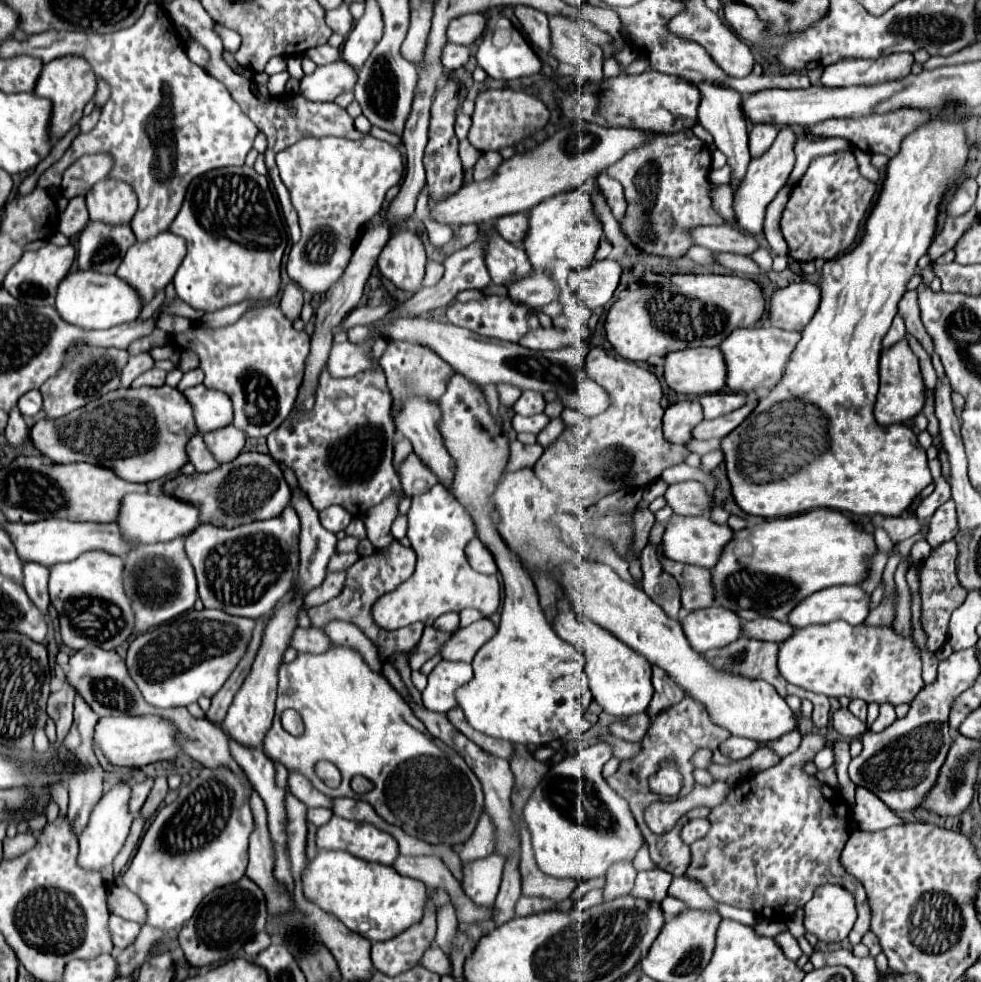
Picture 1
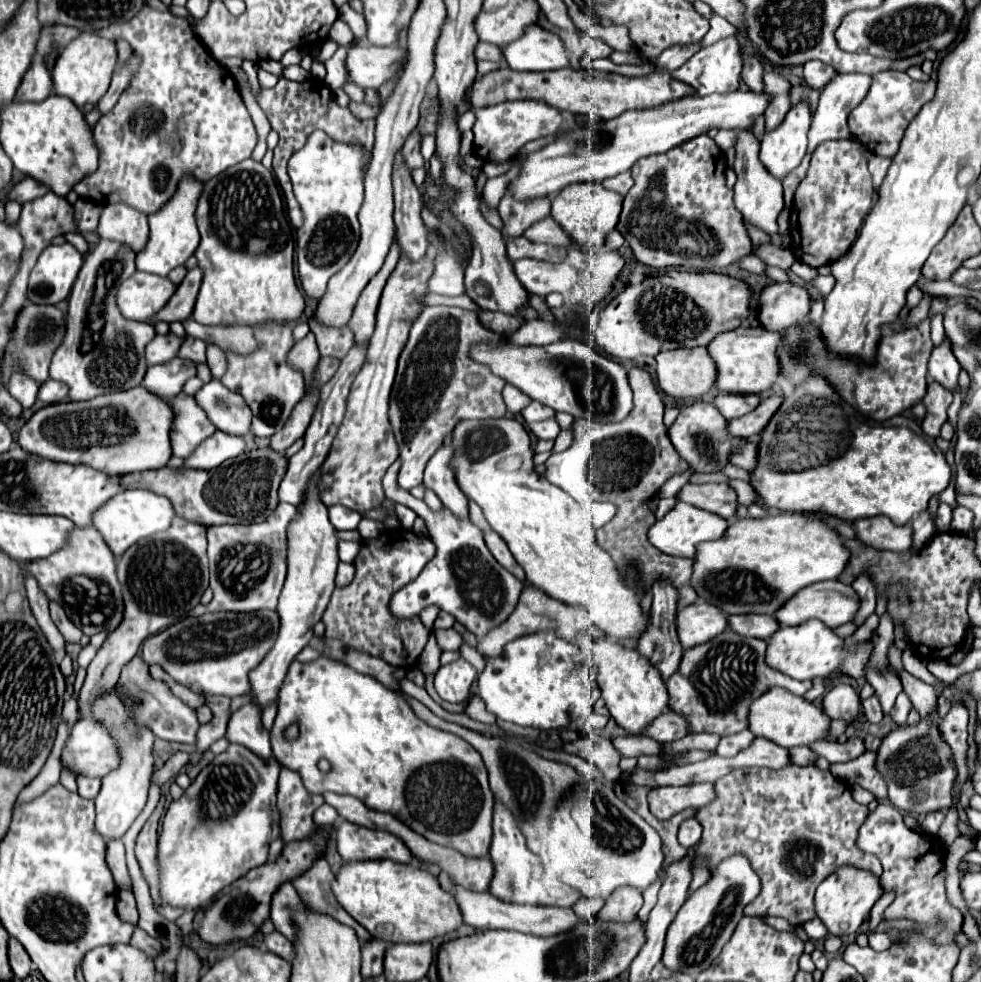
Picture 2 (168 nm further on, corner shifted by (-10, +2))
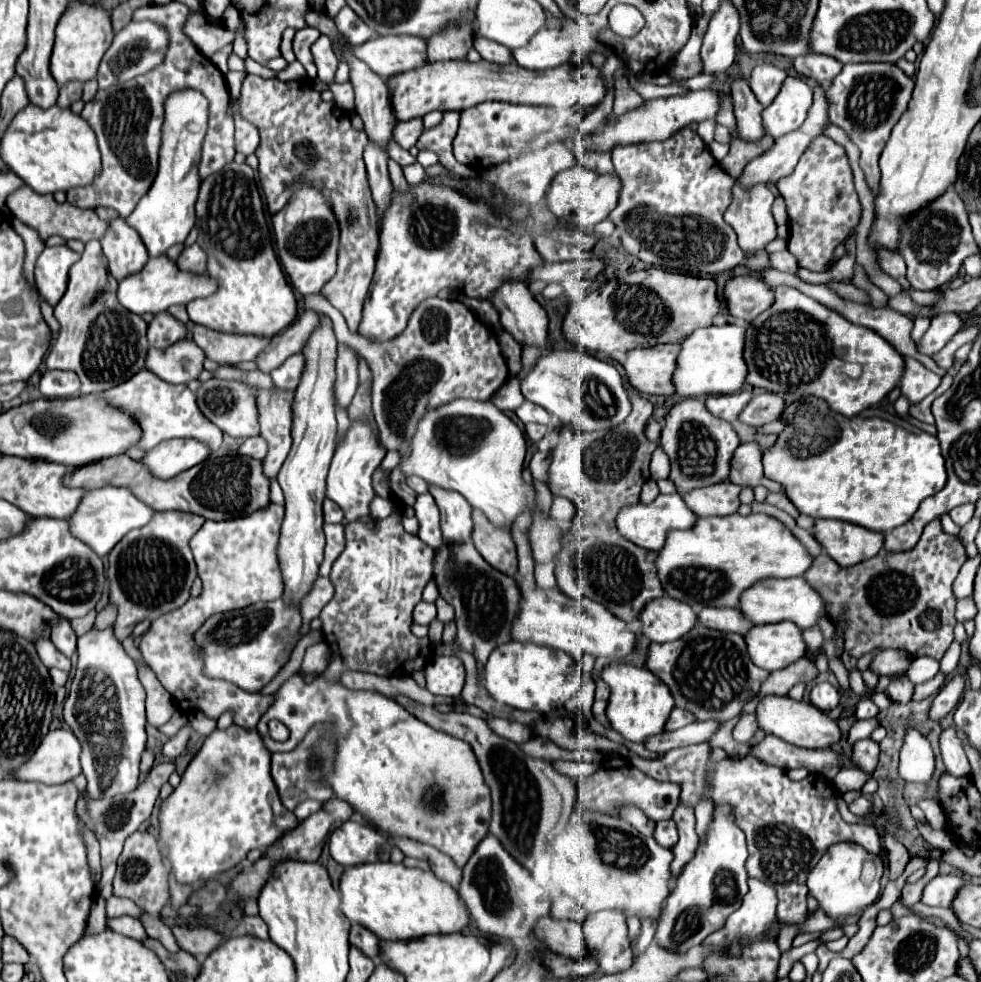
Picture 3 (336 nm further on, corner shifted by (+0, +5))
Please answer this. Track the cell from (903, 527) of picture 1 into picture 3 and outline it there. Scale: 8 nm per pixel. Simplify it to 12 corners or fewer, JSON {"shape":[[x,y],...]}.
{"shape":[[836,519],[812,533],[840,567],[870,559],[884,535]]}

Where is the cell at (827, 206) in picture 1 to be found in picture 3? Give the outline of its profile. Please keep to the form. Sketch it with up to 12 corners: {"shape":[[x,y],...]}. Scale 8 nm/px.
{"shape":[[816,137],[778,181],[788,251],[828,271],[862,215],[846,149]]}

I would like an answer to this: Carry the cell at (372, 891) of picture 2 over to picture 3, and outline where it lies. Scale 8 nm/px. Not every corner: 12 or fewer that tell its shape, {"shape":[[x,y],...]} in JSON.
{"shape":[[346,869],[344,915],[384,941],[458,933],[470,913],[432,871]]}

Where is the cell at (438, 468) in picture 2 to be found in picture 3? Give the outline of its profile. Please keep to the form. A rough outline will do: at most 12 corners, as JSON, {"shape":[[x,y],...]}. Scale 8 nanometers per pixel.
{"shape":[[430,485],[440,509],[442,537],[464,543],[472,537],[472,507],[454,493]]}

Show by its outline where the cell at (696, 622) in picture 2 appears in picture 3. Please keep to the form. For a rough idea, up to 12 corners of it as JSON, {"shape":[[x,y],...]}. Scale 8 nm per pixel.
{"shape":[[664,595],[640,611],[648,641],[666,643],[696,625],[686,603]]}

